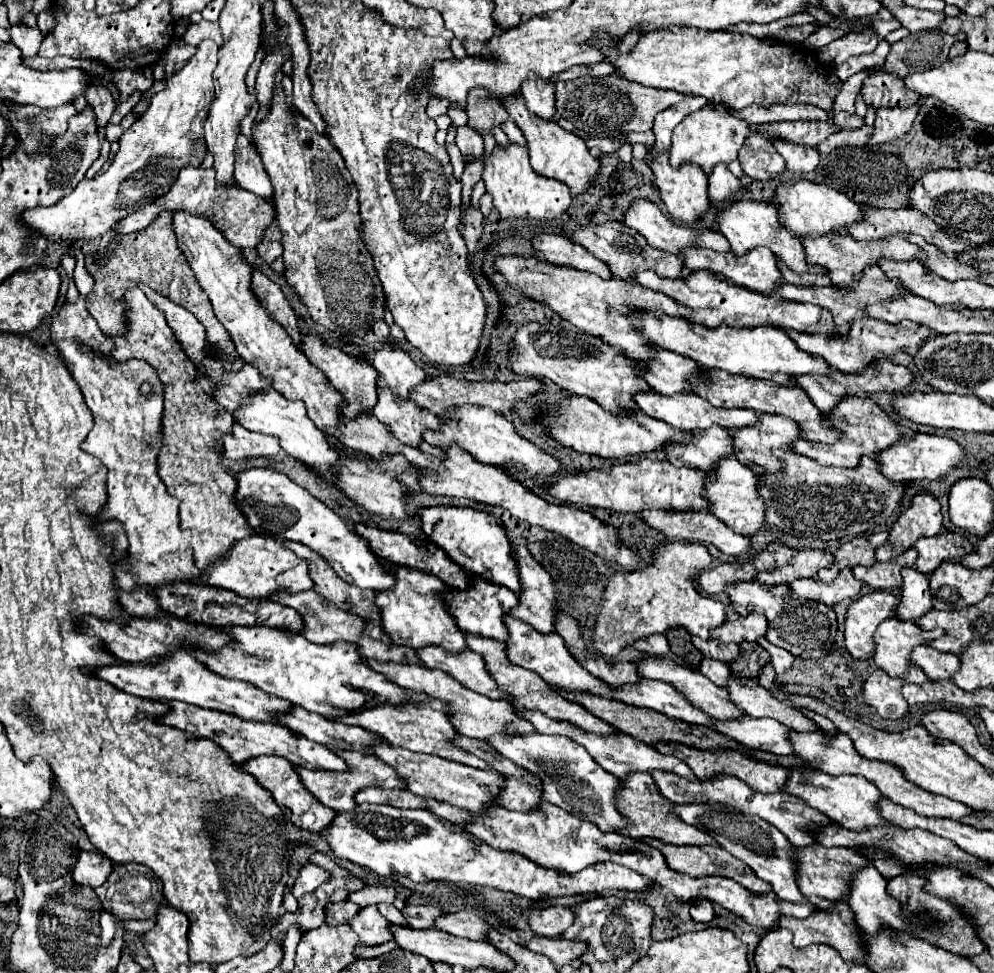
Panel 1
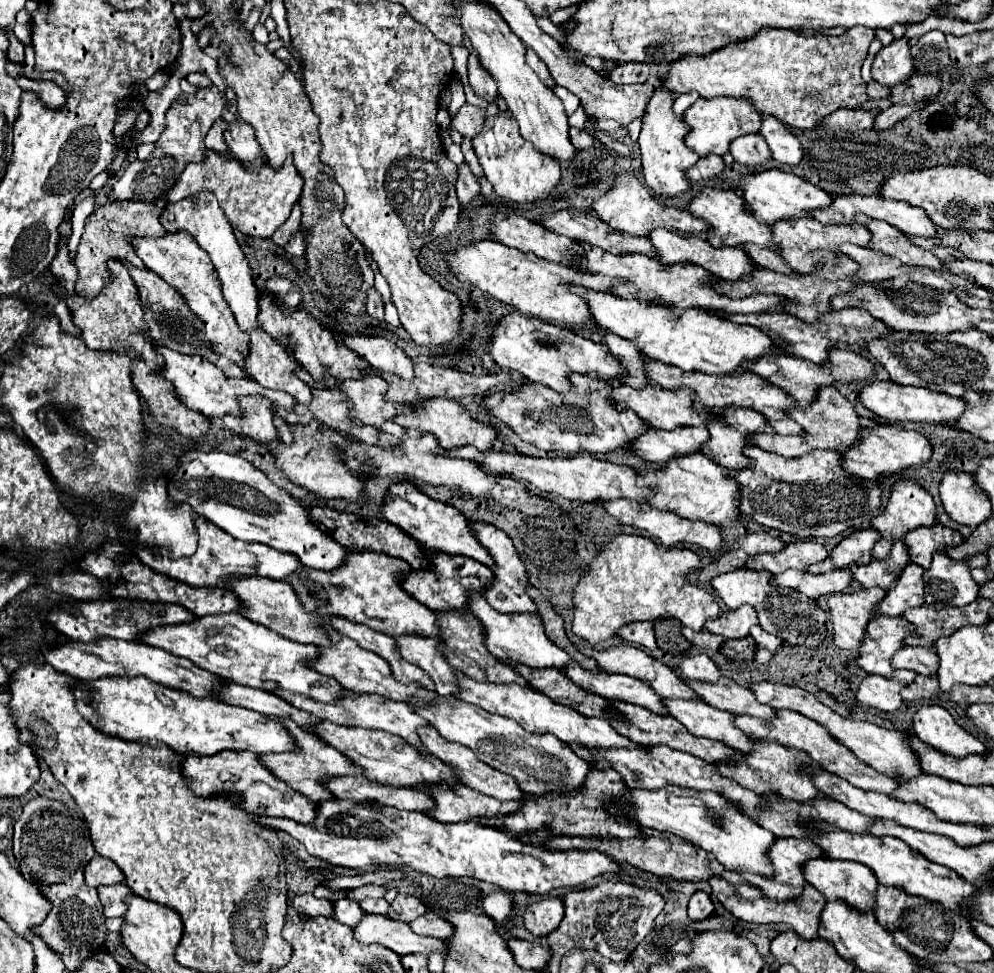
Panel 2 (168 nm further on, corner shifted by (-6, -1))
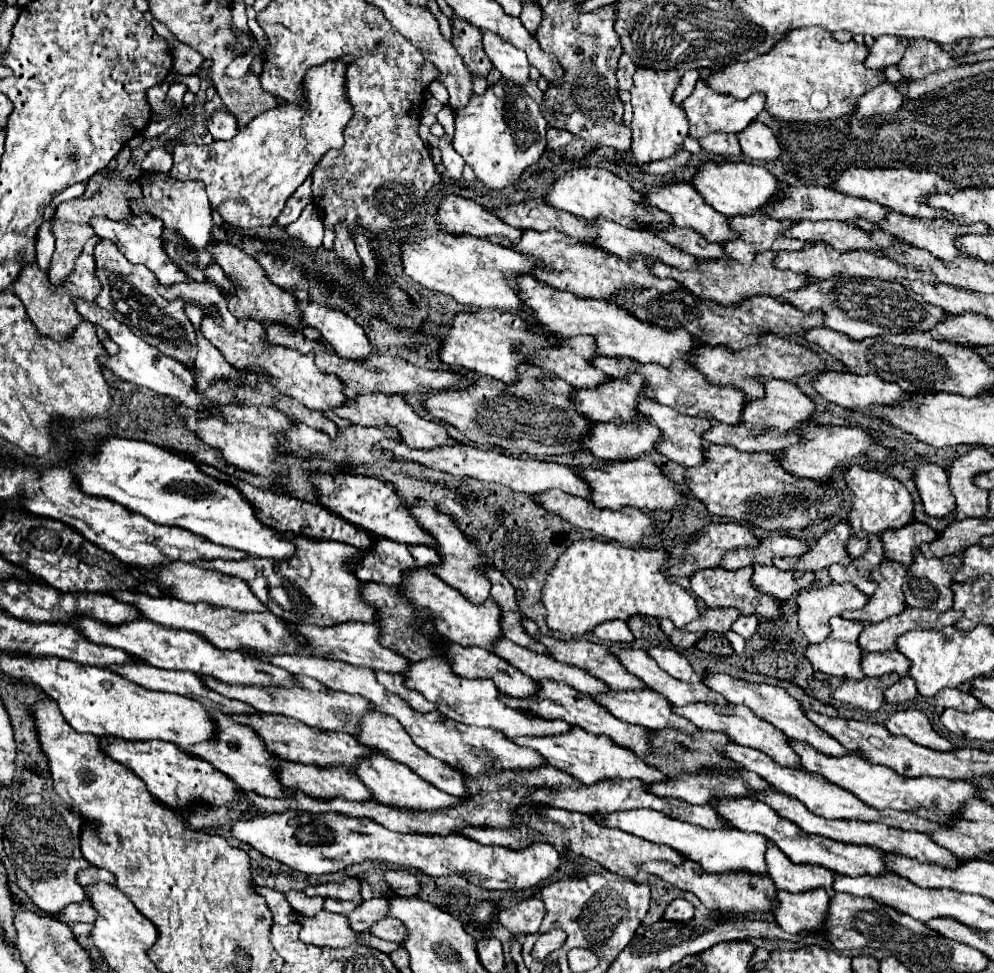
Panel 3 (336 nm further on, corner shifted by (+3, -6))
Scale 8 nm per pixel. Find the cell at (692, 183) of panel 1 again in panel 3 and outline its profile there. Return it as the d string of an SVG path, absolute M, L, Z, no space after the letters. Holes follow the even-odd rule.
M638 68L634 74L632 94L632 108L634 120L632 128L632 154L636 162L648 164L654 160L664 160L684 148L684 138L688 136L688 118L684 118L684 110L672 102L672 92L680 82L678 70L656 72L650 68Z

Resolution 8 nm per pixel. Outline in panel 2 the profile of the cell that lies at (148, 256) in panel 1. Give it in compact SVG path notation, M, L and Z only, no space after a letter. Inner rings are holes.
M155 199L153 203L143 201L107 201L101 207L97 207L85 221L85 229L77 247L77 253L73 257L73 265L77 267L77 283L75 291L81 297L95 297L105 283L109 283L109 271L105 269L109 259L121 259L129 261L135 267L145 267L143 261L137 259L133 253L133 247L129 245L131 235L143 235L143 237L161 237L165 229L161 229L159 215L161 209L165 209L165 199Z

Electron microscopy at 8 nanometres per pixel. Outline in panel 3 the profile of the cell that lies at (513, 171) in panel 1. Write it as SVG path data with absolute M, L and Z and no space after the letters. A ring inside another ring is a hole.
M500 78L494 88L488 88L482 96L474 94L466 108L456 110L454 150L488 190L504 190L514 186L530 164L544 158L546 128L546 118L524 88L516 82L508 82L508 78Z

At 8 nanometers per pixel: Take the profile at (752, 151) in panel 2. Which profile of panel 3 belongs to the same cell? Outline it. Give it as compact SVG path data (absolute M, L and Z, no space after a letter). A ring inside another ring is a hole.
M710 134L708 138L700 140L700 146L706 152L712 152L712 154L722 156L722 158L730 158L730 156L738 158L738 156L742 156L740 142L732 134Z

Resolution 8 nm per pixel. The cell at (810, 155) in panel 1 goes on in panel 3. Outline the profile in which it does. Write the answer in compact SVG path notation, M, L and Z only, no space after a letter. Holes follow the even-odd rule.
M752 122L738 134L742 152L750 160L774 162L780 156L780 142L774 132L762 122Z

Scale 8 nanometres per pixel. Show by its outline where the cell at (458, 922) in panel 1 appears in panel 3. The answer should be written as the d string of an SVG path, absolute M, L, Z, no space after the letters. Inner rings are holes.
M384 918L384 920L376 922L376 926L372 926L370 932L374 936L378 936L382 940L390 940L390 942L402 942L404 940L404 926L396 918Z

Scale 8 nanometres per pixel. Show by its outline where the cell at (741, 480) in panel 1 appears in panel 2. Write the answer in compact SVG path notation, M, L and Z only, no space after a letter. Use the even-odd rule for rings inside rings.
M701 453L675 457L661 469L639 471L637 483L641 487L649 487L649 489L655 491L653 497L647 499L647 503L657 507L657 509L673 511L679 517L701 519L701 521L713 523L713 525L737 523L737 515L739 515L739 505L737 505L739 489L737 489L737 483L727 475L725 467L709 461Z

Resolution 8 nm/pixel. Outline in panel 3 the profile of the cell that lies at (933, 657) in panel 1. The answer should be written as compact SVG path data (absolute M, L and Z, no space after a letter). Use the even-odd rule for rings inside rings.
M898 650L882 652L882 654L864 654L862 670L870 678L878 678L890 672L908 676L908 658L904 658Z

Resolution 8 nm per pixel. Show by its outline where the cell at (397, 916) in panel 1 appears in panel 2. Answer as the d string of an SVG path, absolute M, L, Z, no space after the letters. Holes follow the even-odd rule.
M363 899L359 901L359 907L365 913L377 913L377 915L385 915L389 911L389 903L385 899Z

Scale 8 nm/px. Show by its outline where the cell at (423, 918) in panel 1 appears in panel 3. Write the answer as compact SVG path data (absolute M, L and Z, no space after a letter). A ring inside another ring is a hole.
M380 896L380 898L372 898L372 900L364 900L360 908L356 908L348 918L352 928L358 932L368 932L370 926L374 926L378 920L388 916L388 898Z

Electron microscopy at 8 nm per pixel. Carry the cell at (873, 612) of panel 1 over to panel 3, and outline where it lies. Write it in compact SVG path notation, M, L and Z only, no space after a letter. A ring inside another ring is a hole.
M830 584L824 588L808 588L798 596L798 620L800 628L810 644L824 642L830 634L828 620L840 616L844 610L860 608L868 602L866 594L860 594L850 584Z

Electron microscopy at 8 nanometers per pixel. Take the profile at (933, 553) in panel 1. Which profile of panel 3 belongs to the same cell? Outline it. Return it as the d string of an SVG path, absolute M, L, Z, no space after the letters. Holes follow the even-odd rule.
M912 522L900 530L888 530L882 534L884 542L884 554L888 560L900 562L902 566L910 566L914 552L924 542L934 542L938 538L938 532L922 522Z

